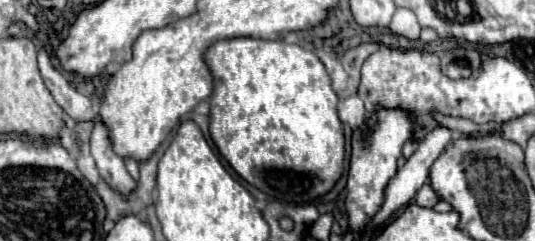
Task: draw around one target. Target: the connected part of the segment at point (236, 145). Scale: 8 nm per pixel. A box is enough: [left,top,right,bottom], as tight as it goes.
[204,38,344,204]

